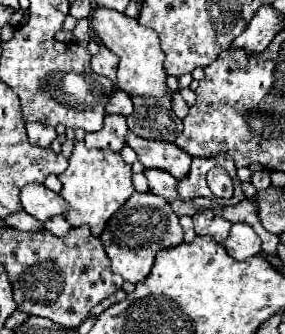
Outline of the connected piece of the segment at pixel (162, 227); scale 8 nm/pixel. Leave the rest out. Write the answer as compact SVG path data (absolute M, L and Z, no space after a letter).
M133 193L127 205L123 205L123 209L119 209L119 213L107 221L101 243L107 257L111 259L113 273L121 275L125 281L139 283L149 275L157 251L183 243L183 229L167 199L151 193Z

